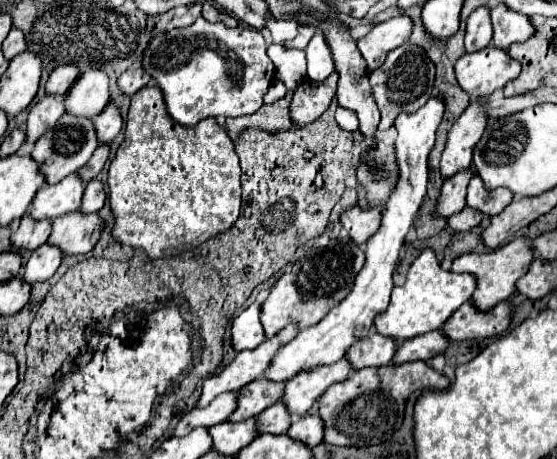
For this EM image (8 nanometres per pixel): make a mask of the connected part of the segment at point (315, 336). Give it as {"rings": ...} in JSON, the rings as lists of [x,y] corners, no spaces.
{"rings":[[[435,94],[417,112],[411,112],[411,114],[401,112],[401,116],[397,116],[395,128],[399,136],[395,140],[395,150],[397,150],[397,164],[399,164],[399,182],[391,198],[387,200],[387,210],[383,212],[379,232],[371,236],[367,242],[367,250],[365,250],[367,262],[363,270],[357,274],[355,286],[349,292],[349,296],[341,304],[331,308],[321,322],[301,330],[297,338],[293,338],[285,348],[281,348],[281,352],[277,352],[277,356],[273,358],[271,366],[265,372],[267,380],[275,380],[275,382],[289,380],[301,370],[315,368],[317,364],[337,362],[351,344],[361,340],[361,336],[369,334],[369,328],[373,326],[373,316],[379,316],[389,306],[389,298],[393,290],[391,274],[399,260],[399,248],[409,228],[413,226],[413,216],[417,216],[417,208],[421,206],[421,200],[427,194],[427,182],[429,182],[427,158],[435,146],[435,132],[445,114],[443,100],[445,98],[441,94]]]}

